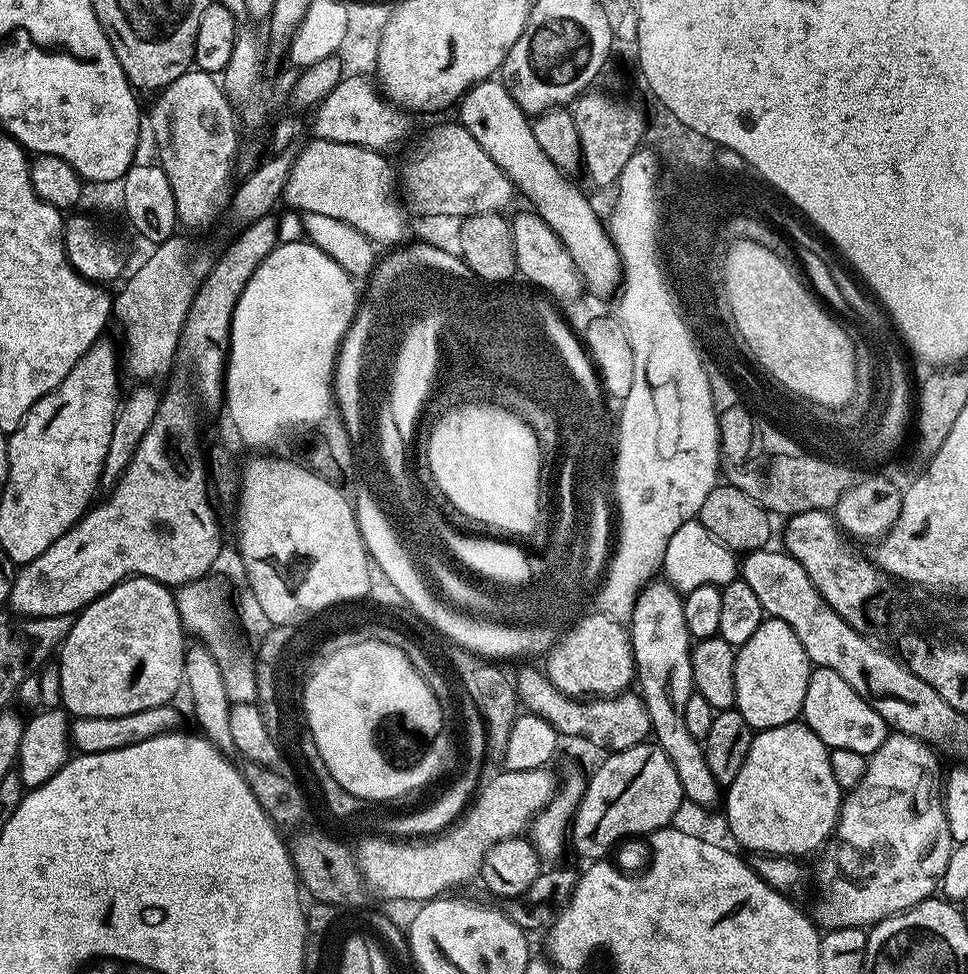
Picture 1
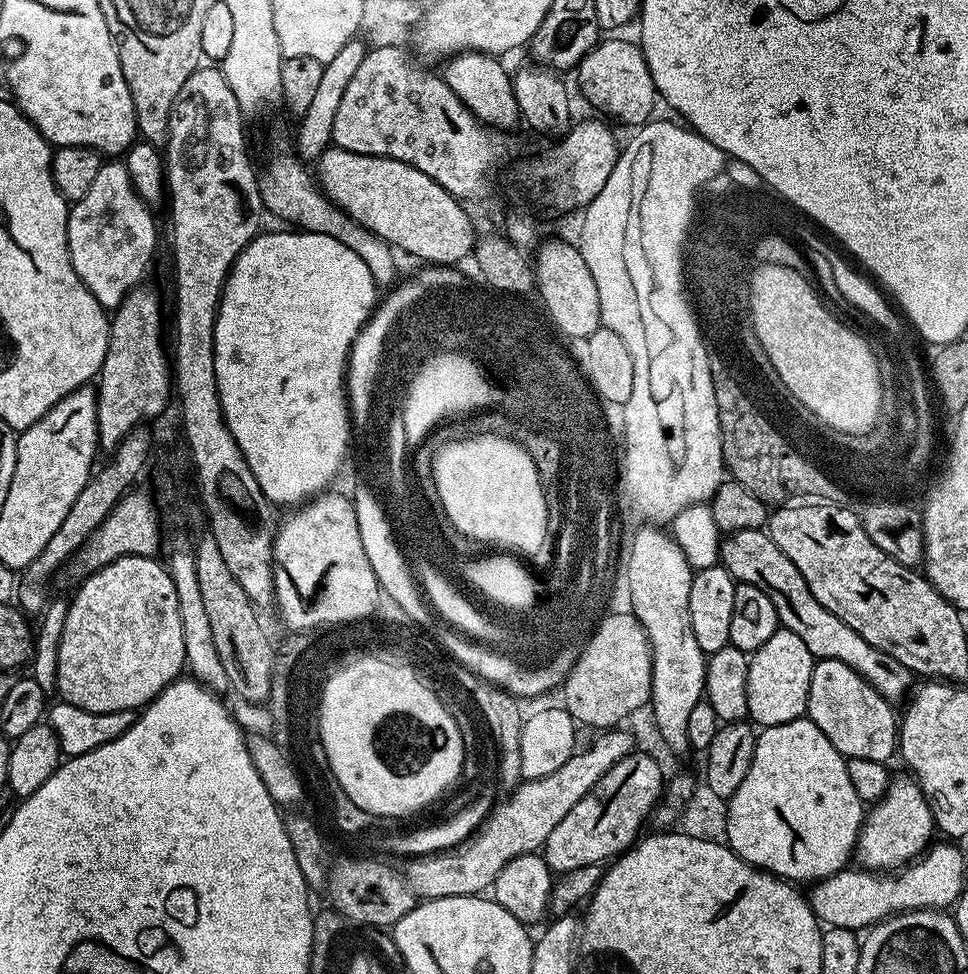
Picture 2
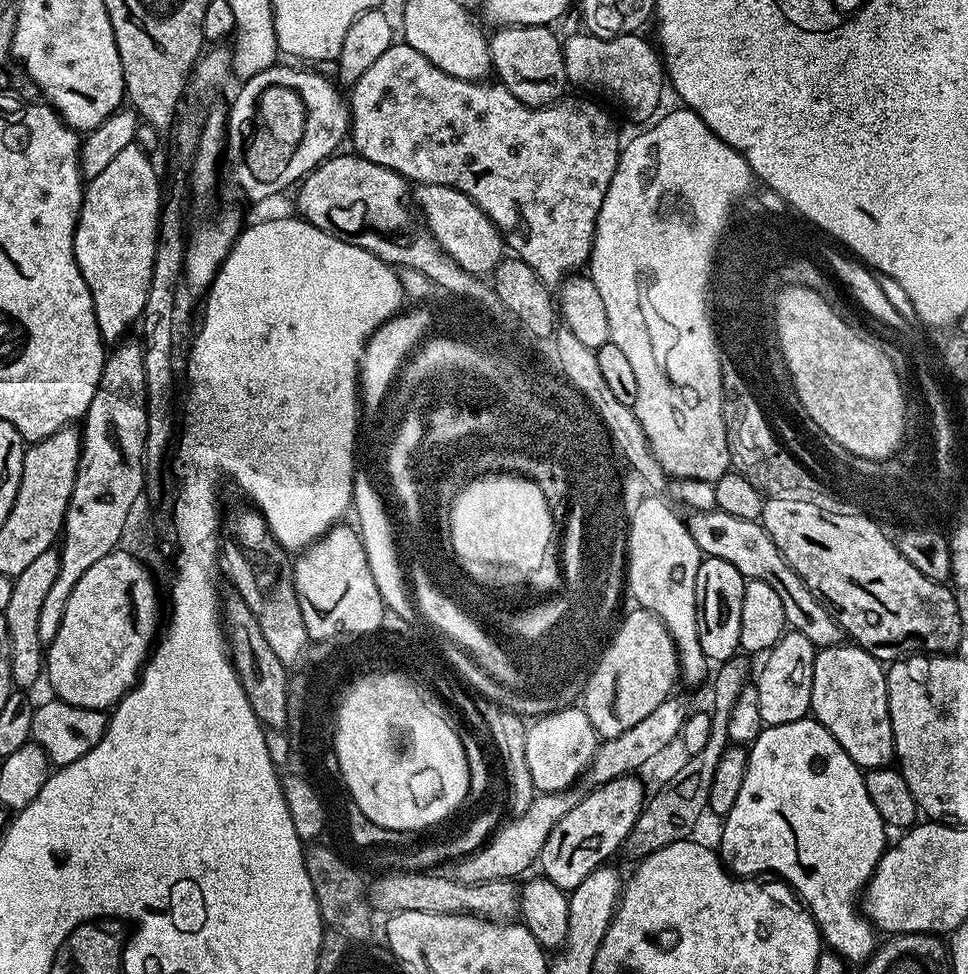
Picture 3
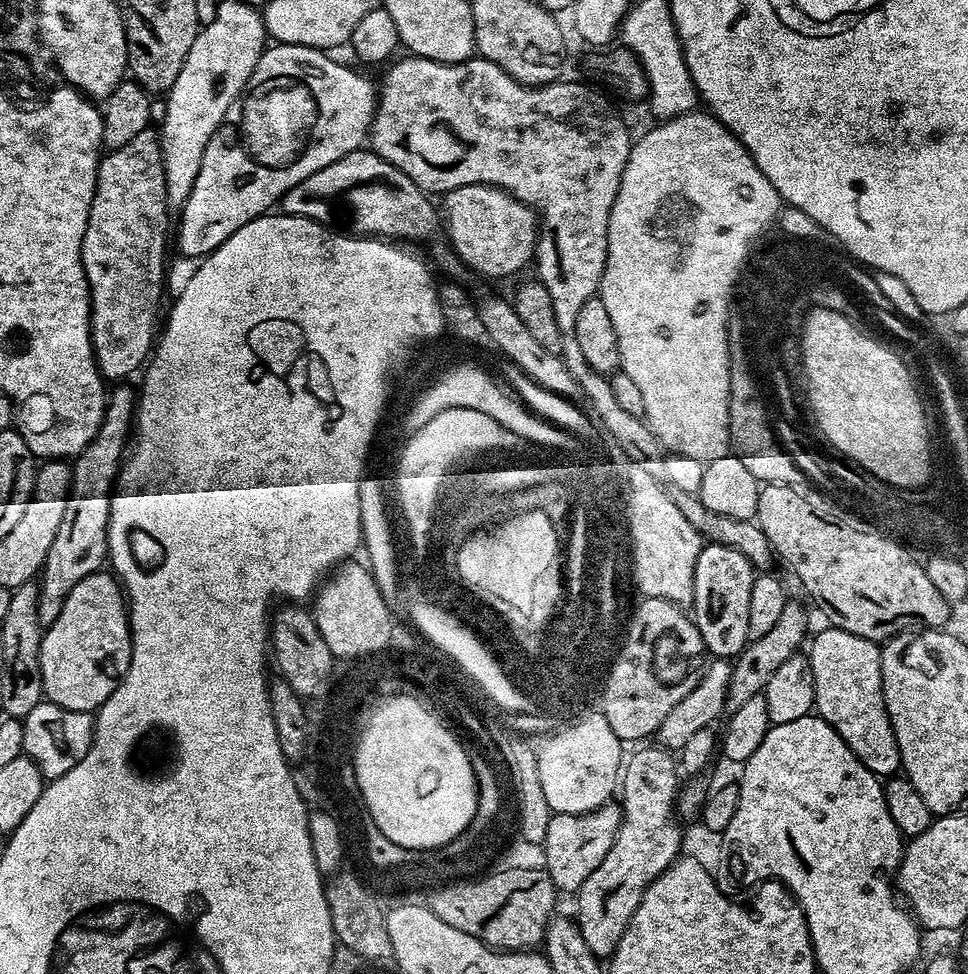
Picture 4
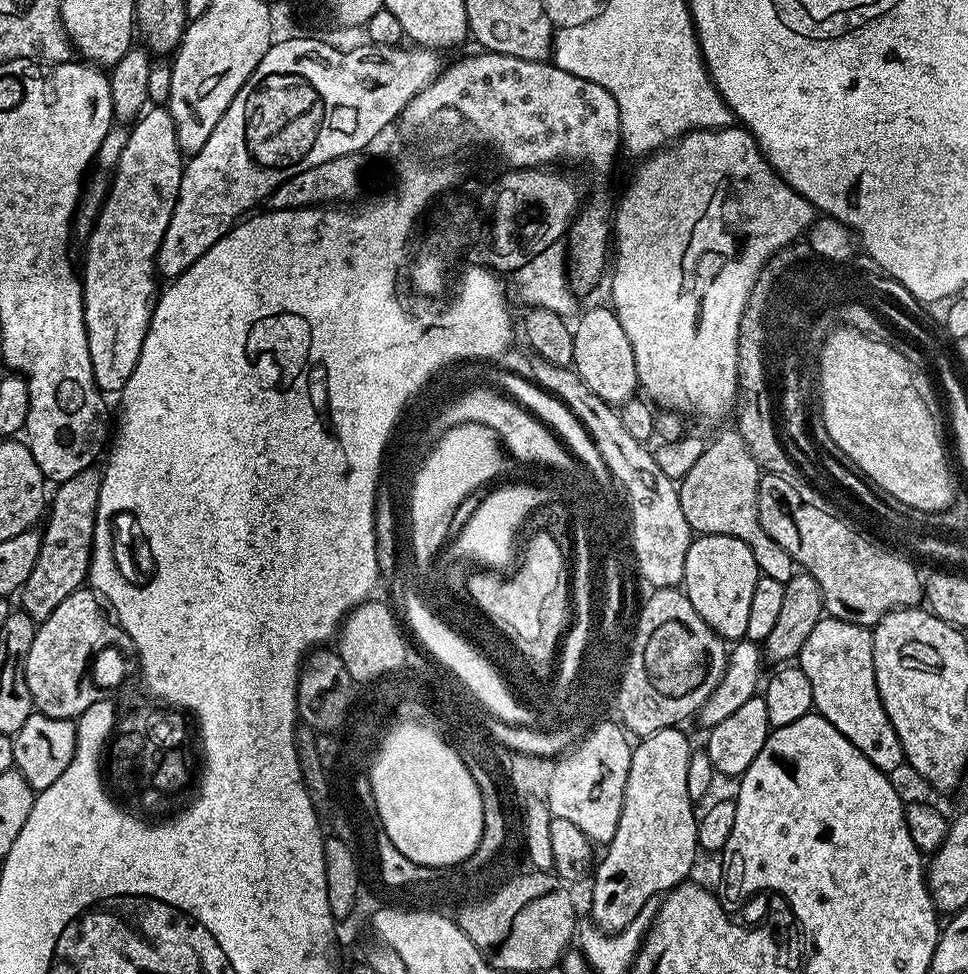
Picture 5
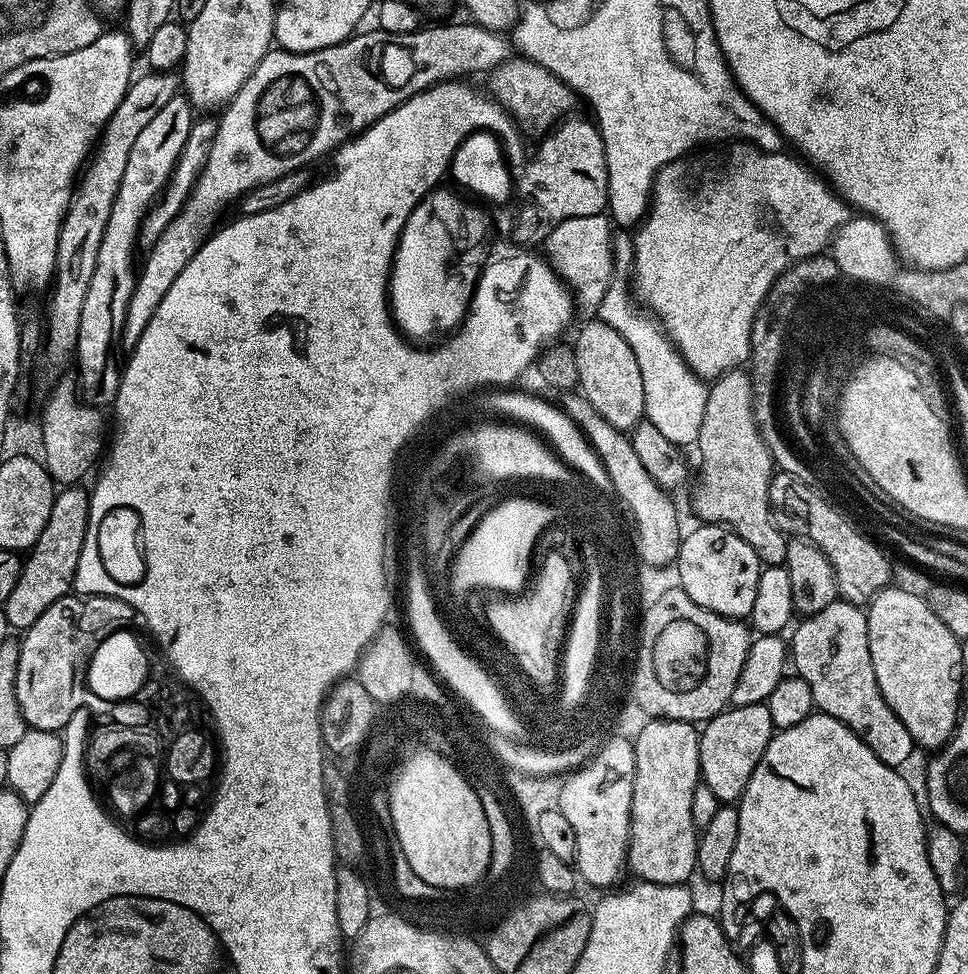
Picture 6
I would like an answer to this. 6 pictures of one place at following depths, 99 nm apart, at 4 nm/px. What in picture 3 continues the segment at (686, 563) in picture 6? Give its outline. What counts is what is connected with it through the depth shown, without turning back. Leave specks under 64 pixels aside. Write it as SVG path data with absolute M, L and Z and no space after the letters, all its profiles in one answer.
M713 556L701 559L696 587L698 642L702 642L702 654L706 654L709 662L723 662L741 651L742 594L745 583L744 575L734 570L730 562L722 562L722 558Z

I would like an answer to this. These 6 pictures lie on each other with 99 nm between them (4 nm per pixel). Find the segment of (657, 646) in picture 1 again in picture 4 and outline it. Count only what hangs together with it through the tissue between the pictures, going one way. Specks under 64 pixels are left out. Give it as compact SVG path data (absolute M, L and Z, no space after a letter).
M636 466L626 476L629 492L629 530L631 532L631 579L637 589L640 587L641 597L653 596L671 600L673 604L681 606L691 605L694 594L694 566L698 562L702 537L698 530L694 530L694 526L690 526L690 522L686 522L682 510L678 510L678 506L670 502L667 487L655 475L652 477L650 473L643 472L644 470L643 467Z

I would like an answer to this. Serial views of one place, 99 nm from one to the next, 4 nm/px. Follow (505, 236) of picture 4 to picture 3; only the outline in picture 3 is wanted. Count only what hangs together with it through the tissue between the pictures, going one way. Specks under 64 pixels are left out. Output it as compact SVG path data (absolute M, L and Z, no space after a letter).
M422 184L415 189L414 200L438 246L442 246L448 257L462 266L462 270L478 277L495 273L500 261L506 256L503 235L466 193L441 184Z

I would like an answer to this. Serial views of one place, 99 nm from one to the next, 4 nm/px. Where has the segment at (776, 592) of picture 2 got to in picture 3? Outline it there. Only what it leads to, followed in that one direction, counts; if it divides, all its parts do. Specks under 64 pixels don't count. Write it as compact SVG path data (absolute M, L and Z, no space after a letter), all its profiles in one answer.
M719 510L692 512L689 517L686 520L688 529L704 556L722 558L722 562L730 562L734 570L741 572L745 581L761 580L777 592L783 608L786 609L786 622L791 631L806 634L806 638L810 638L810 642L816 645L817 649L841 643L842 633L838 622L806 586L806 582L798 578L796 571L788 565L778 546L774 546L770 534L759 520L734 518L734 514Z

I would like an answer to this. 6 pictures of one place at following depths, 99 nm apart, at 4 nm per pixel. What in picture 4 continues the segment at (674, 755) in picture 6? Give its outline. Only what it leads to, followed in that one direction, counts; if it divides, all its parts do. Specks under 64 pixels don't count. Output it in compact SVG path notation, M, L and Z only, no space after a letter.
M648 746L637 747L640 749L629 760L627 757L622 768L622 783L618 788L622 815L618 834L598 870L582 882L574 896L576 925L582 930L586 946L601 958L611 957L618 942L622 942L622 934L634 918L650 882L662 875L682 852L682 824L674 811L678 793L677 761L663 746L644 747Z

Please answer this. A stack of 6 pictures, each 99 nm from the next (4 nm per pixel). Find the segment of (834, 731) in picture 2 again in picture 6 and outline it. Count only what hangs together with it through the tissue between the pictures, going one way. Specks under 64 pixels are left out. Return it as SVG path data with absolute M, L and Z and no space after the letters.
M837 598L824 610L805 616L795 625L796 633L790 636L790 660L795 675L810 686L813 705L830 718L838 718L882 762L899 769L914 753L910 730L902 726L902 718L890 710L882 690L878 690L878 678L874 678L874 662L870 662L868 641L868 614L861 605Z

